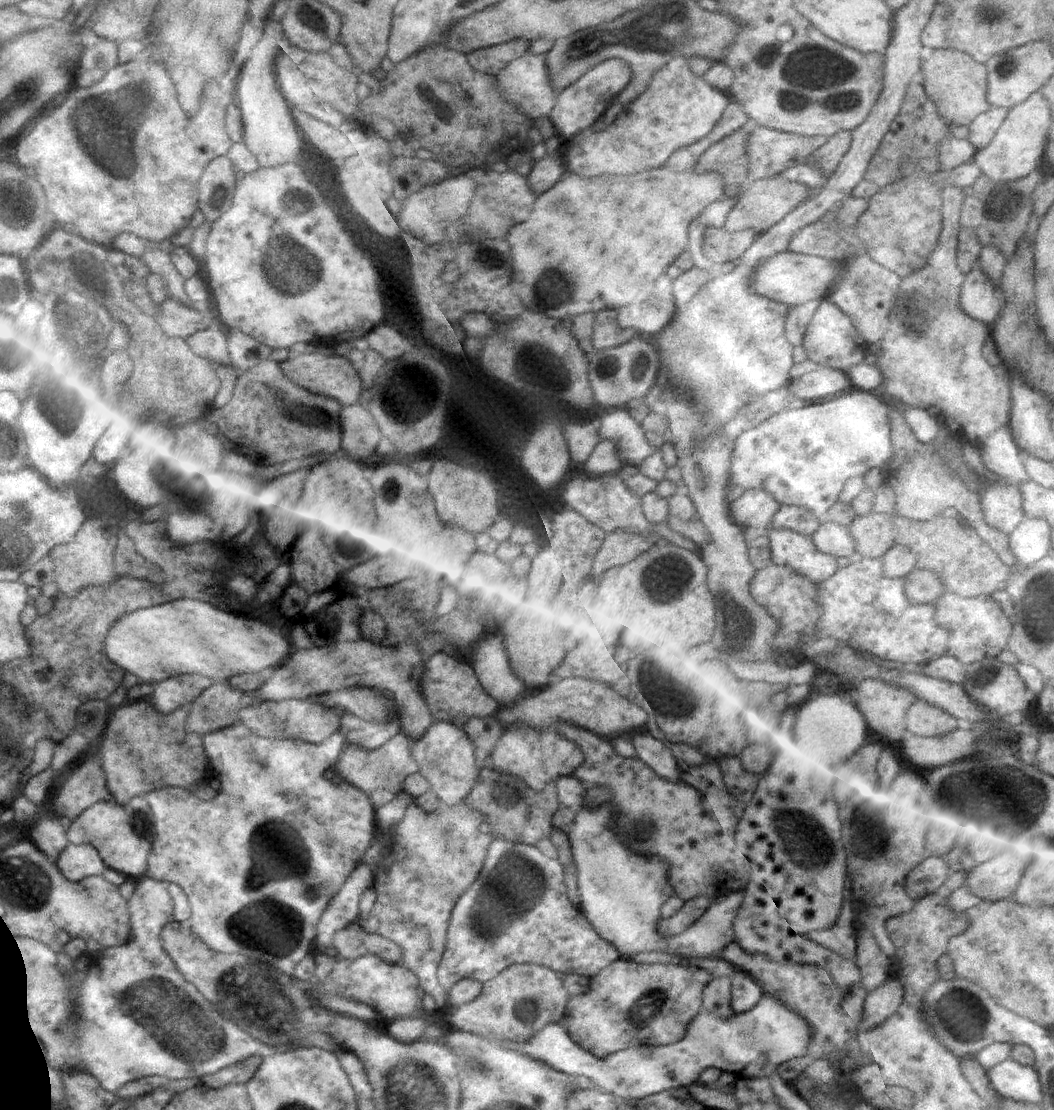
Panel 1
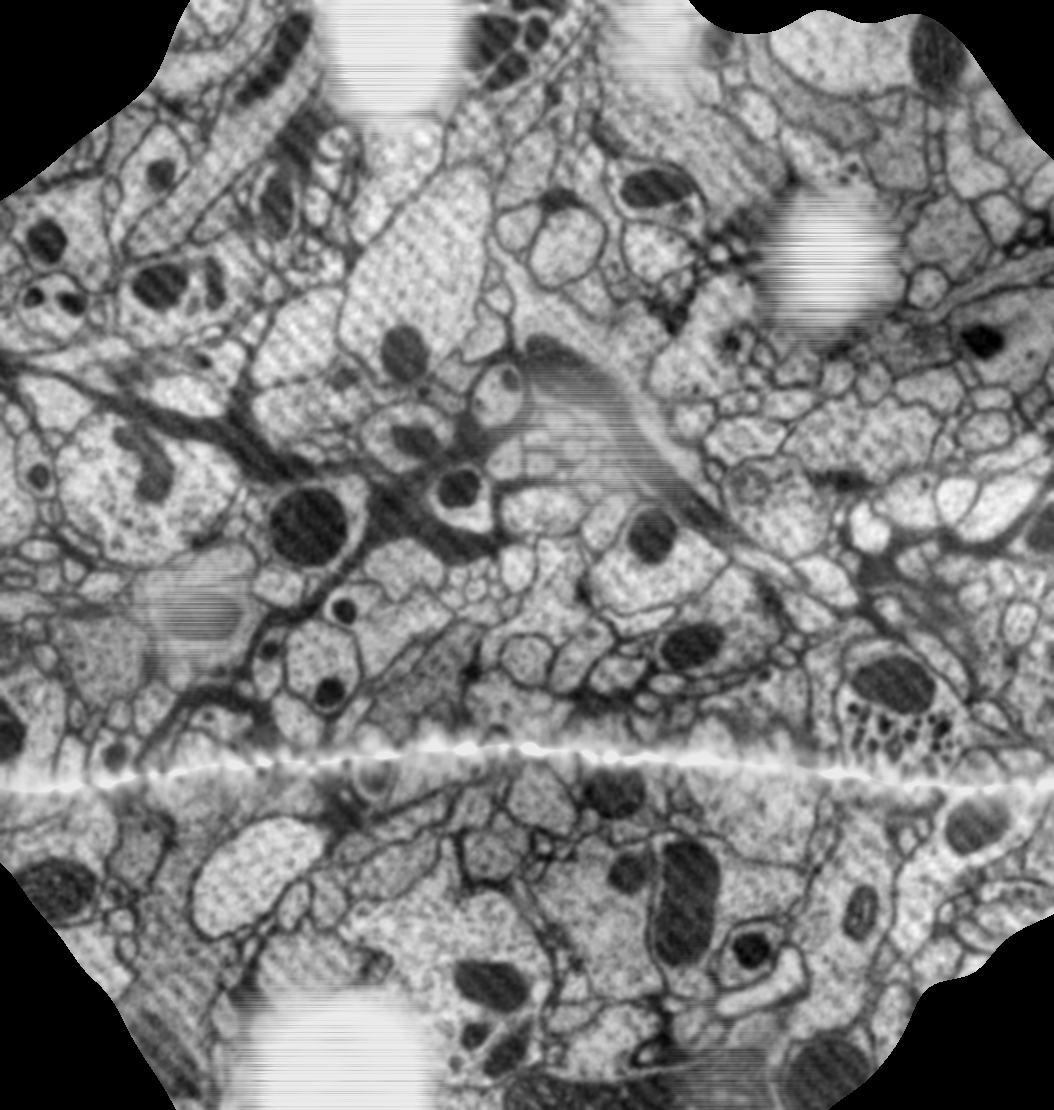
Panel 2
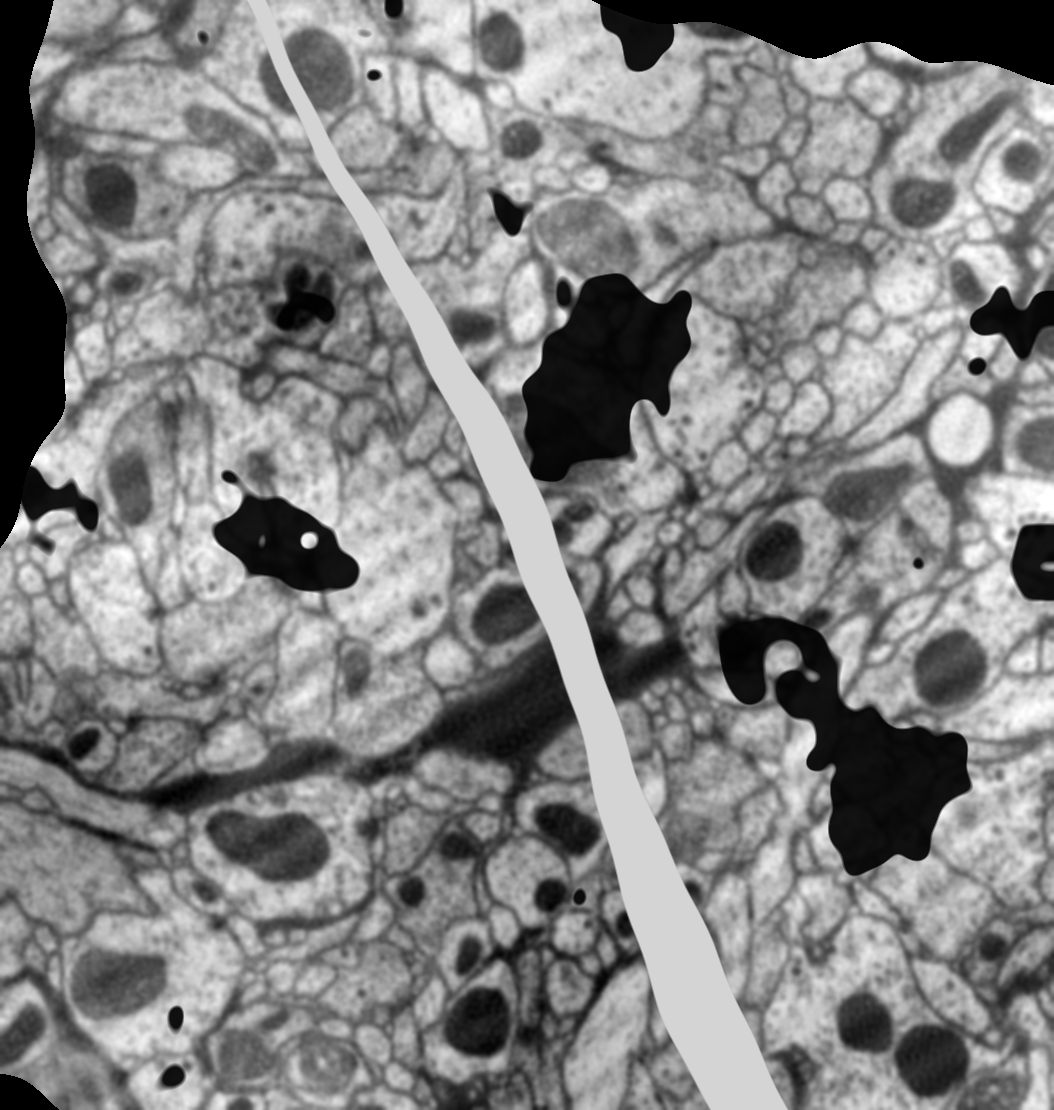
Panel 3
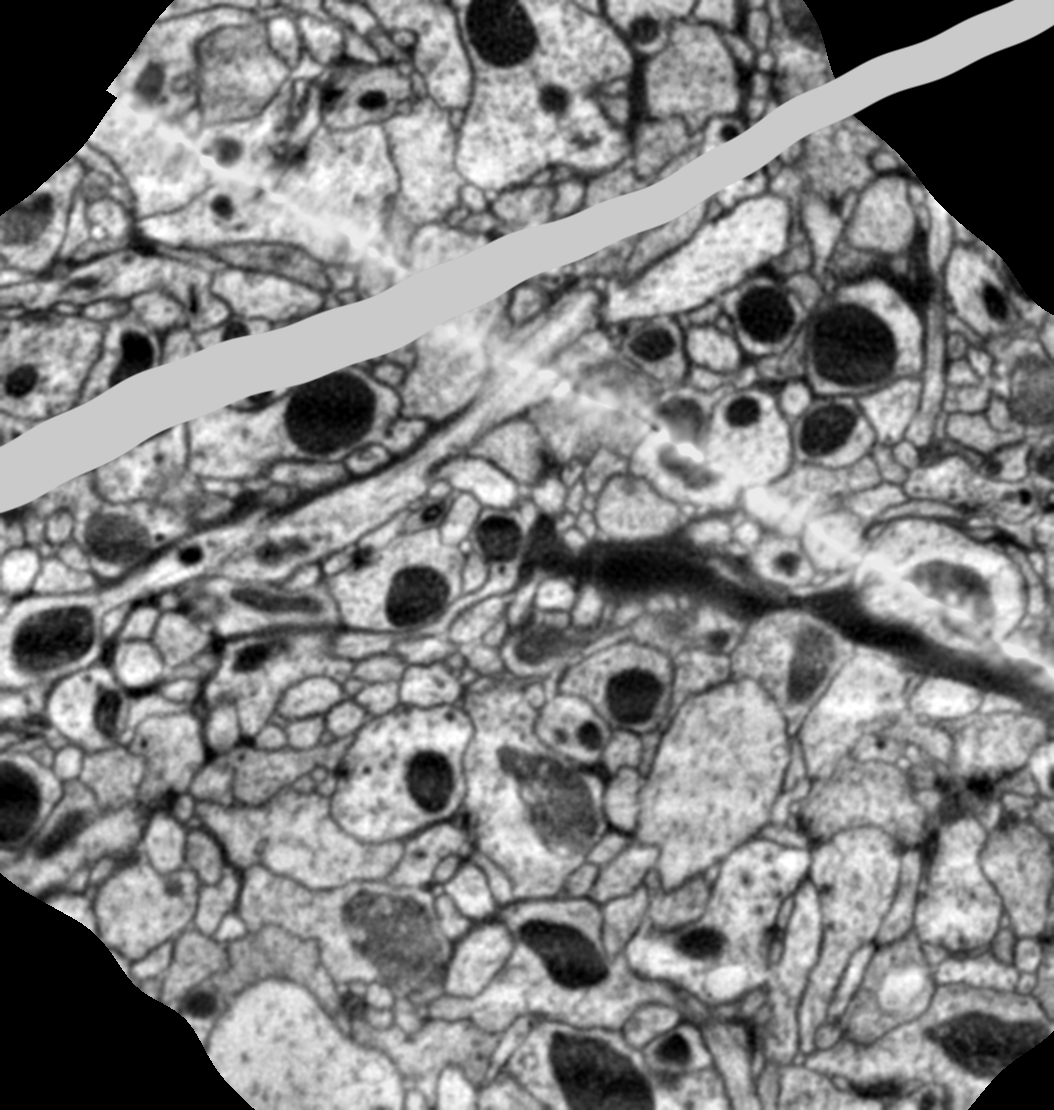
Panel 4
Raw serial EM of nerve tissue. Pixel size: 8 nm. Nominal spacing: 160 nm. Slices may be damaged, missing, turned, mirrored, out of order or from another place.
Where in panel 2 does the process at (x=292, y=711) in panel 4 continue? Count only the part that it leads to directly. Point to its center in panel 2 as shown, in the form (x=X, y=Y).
(x=732, y=441)

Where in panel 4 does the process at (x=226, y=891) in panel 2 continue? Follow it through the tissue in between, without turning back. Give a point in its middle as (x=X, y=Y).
(x=720, y=254)

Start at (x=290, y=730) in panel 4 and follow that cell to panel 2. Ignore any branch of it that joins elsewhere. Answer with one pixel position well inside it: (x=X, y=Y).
(x=803, y=365)

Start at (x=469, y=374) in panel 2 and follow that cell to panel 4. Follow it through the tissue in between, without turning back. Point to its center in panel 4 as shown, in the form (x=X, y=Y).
(x=624, y=747)

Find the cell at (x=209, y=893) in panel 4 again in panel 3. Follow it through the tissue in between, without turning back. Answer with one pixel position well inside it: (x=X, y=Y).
(x=772, y=189)

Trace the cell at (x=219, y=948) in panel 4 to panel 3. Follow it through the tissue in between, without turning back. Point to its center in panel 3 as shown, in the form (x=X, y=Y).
(x=758, y=118)

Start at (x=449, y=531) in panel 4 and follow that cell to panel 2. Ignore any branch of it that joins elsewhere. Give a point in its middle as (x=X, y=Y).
(x=575, y=659)

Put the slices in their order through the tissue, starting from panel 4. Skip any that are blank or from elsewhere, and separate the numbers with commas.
4, 3, 1, 2

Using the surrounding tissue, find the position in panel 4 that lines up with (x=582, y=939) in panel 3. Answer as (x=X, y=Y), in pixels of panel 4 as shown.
(x=714, y=359)

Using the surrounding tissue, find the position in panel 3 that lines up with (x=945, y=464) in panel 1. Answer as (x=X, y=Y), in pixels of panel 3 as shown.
(x=740, y=243)

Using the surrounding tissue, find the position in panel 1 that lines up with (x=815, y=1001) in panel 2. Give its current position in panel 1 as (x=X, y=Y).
(x=549, y=1065)

